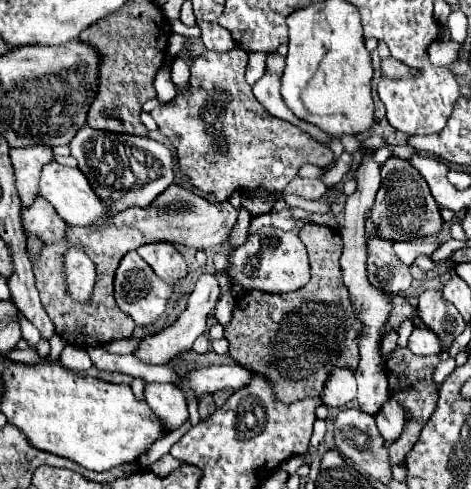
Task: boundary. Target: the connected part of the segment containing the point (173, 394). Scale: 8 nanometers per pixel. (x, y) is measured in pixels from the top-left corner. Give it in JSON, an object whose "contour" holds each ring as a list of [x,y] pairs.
{"contour":[[[150,383],[144,391],[146,403],[162,423],[164,431],[174,431],[188,419],[186,397],[178,393],[178,387],[172,383]]]}

